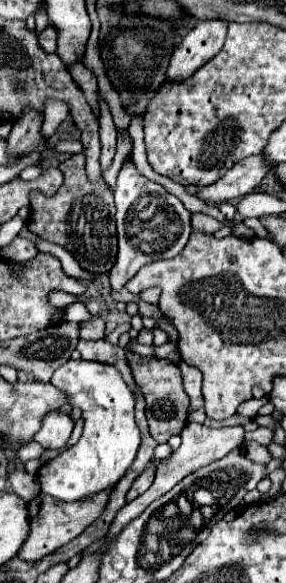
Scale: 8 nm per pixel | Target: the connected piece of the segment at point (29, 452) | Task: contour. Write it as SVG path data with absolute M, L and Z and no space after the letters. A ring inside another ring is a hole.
M30 442L30 444L24 444L20 450L18 450L18 460L26 462L26 460L32 460L32 458L40 458L44 452L42 446L38 446L36 442Z

